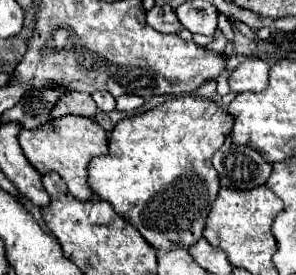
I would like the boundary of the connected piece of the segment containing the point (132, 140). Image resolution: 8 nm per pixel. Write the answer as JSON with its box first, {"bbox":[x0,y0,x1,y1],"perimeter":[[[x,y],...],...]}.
{"bbox":[88,94,234,252],"perimeter":[[[188,94],[172,98],[154,110],[124,118],[112,130],[108,154],[90,160],[88,186],[98,198],[110,202],[120,216],[134,224],[146,242],[156,250],[170,252],[172,248],[190,248],[190,244],[196,244],[202,238],[210,202],[214,202],[220,188],[218,174],[210,162],[212,154],[224,144],[232,124],[234,118],[226,110],[218,108],[210,100],[192,98]]]}

